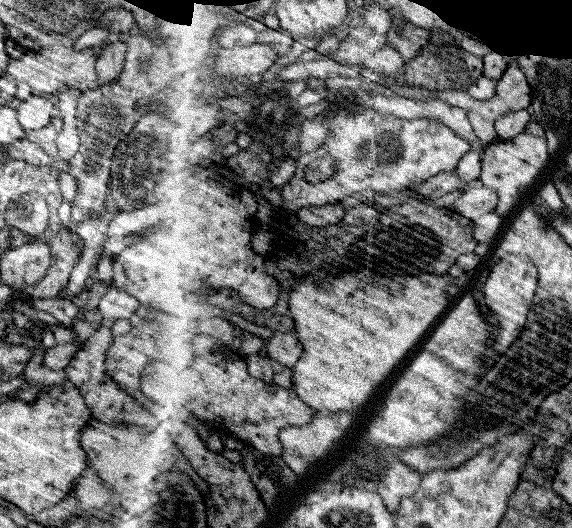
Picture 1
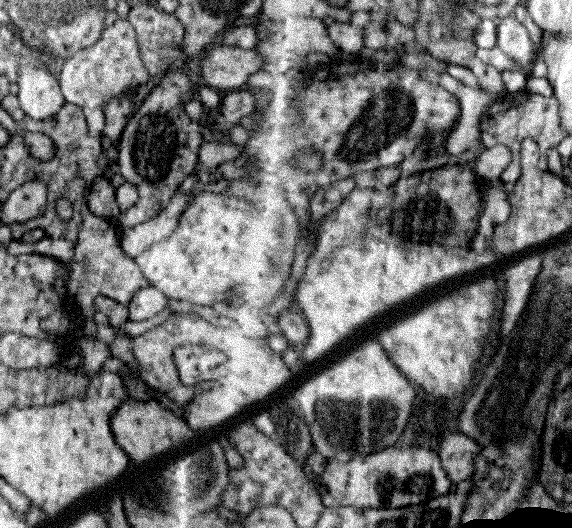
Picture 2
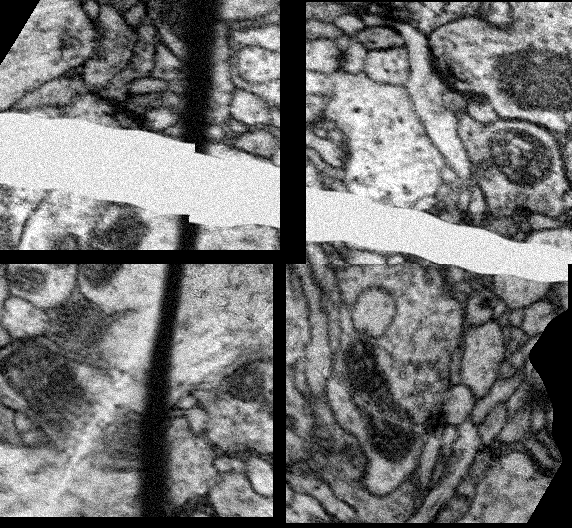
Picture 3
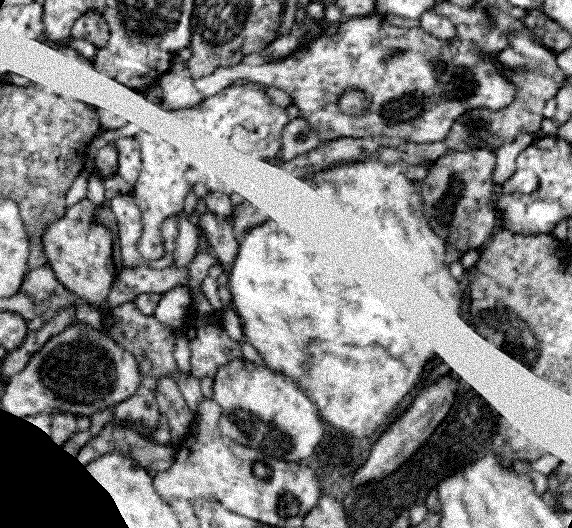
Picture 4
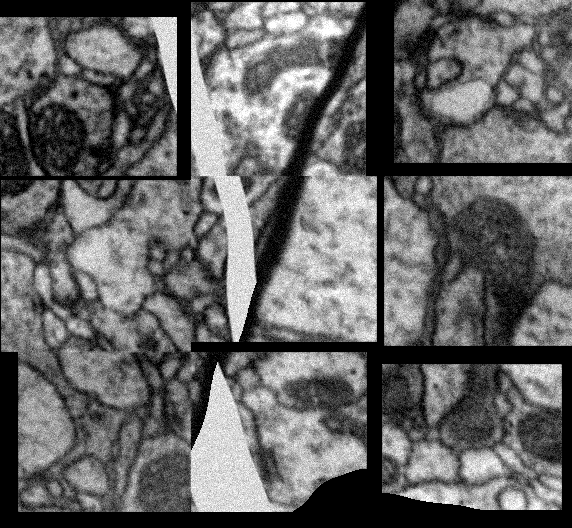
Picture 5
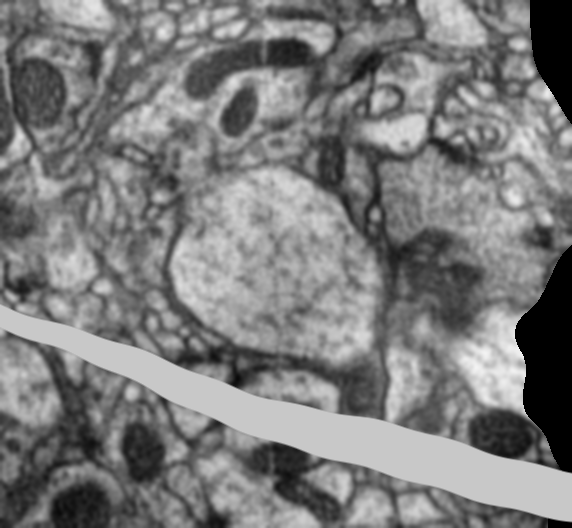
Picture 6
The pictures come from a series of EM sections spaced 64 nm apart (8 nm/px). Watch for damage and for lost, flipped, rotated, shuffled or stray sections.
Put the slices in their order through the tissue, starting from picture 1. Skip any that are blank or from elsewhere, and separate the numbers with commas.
1, 2, 3, 4, 5, 6

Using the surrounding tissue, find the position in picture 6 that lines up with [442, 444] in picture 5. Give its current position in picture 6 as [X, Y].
[382, 487]

